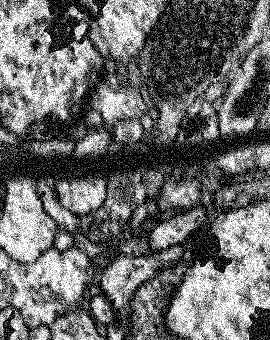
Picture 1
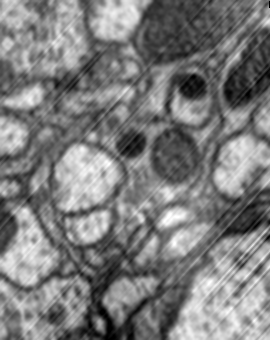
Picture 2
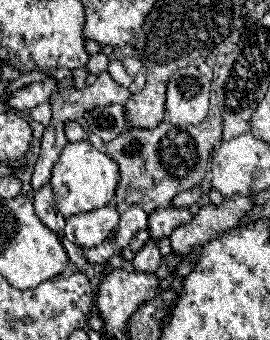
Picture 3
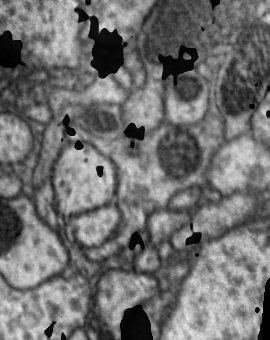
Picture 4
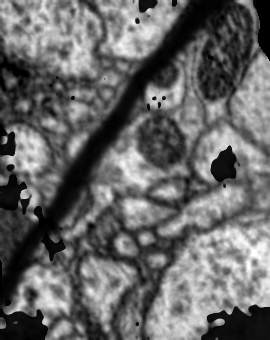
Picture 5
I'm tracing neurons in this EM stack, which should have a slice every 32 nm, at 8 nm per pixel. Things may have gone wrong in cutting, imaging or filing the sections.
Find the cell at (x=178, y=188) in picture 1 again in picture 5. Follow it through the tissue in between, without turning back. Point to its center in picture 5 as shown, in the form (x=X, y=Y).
(x=139, y=212)

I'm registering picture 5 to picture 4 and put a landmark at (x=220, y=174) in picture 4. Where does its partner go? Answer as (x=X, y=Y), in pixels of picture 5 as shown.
(x=205, y=164)

